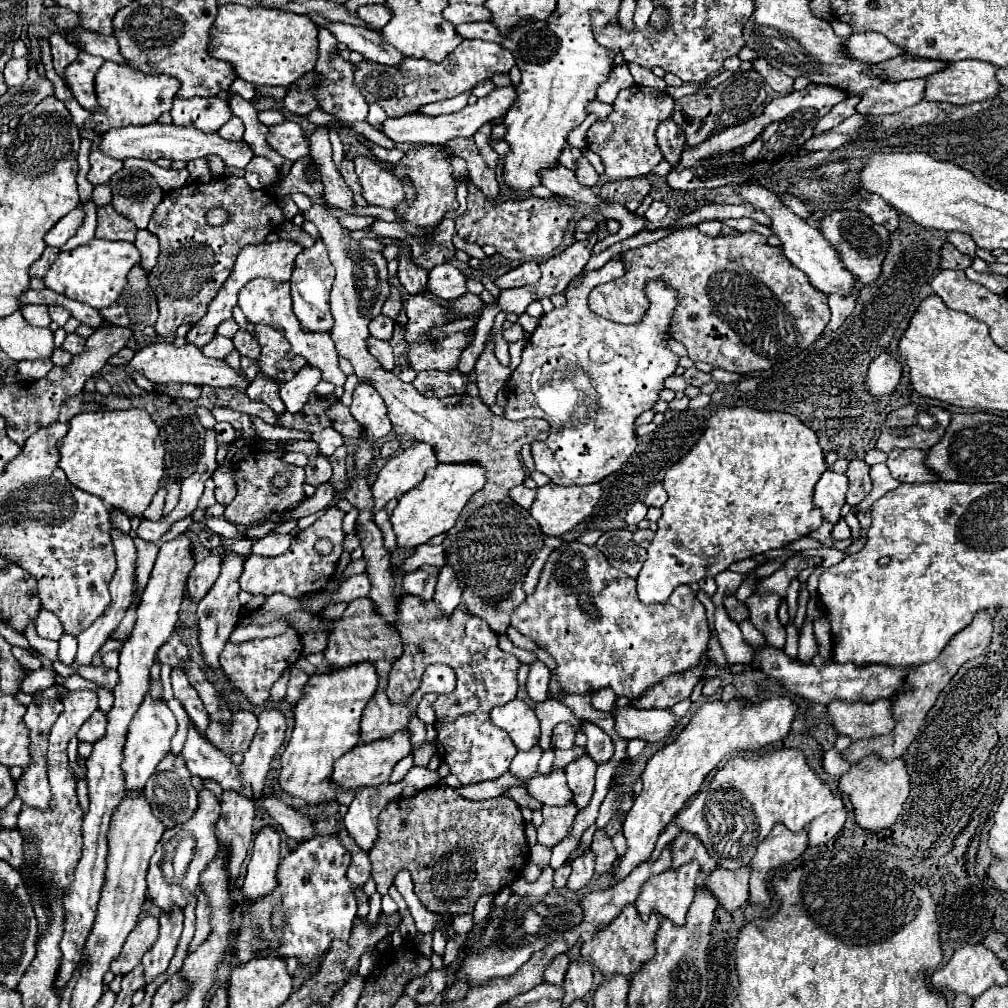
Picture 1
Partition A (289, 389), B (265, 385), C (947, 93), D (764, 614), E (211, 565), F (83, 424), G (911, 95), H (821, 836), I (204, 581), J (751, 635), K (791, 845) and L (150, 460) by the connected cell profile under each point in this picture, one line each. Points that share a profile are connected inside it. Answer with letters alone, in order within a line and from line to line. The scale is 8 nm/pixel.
A
B
C
D
E I
F L
G
H
J
K

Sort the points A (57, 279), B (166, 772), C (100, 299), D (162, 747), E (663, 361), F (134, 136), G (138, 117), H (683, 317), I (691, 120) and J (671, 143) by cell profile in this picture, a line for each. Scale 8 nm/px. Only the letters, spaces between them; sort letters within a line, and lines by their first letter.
A C
B
D
E
F
G
H
I
J

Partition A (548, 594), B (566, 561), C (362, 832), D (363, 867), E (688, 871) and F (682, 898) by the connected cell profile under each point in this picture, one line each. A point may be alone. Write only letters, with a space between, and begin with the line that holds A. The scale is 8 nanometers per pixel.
A B
C
D
E F

